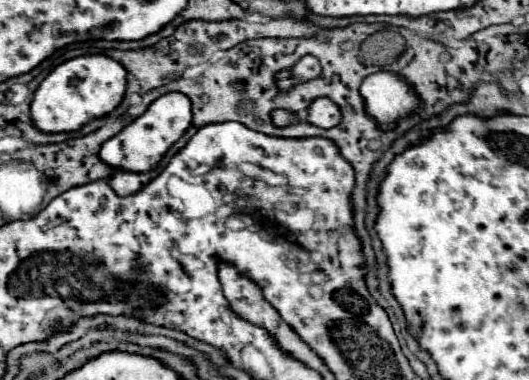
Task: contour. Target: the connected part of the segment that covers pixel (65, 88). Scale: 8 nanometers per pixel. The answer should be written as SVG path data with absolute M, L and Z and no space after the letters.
M87 54L59 64L37 88L31 102L33 124L41 132L73 132L93 118L113 112L127 88L127 70L103 54Z

